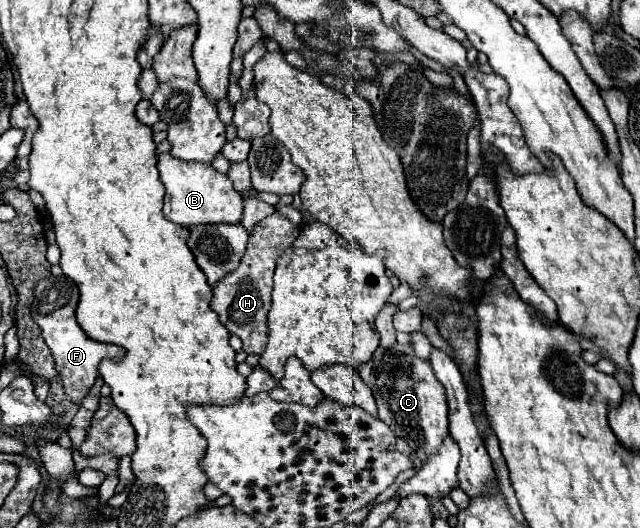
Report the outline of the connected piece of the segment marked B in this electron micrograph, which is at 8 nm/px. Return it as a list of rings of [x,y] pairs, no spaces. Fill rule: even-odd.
[[[170,152],[158,154],[158,170],[160,170],[160,180],[166,188],[164,216],[170,222],[176,222],[184,228],[192,228],[196,224],[216,224],[216,222],[240,224],[242,196],[234,190],[226,174],[220,174],[218,170],[202,162],[178,160]]]

